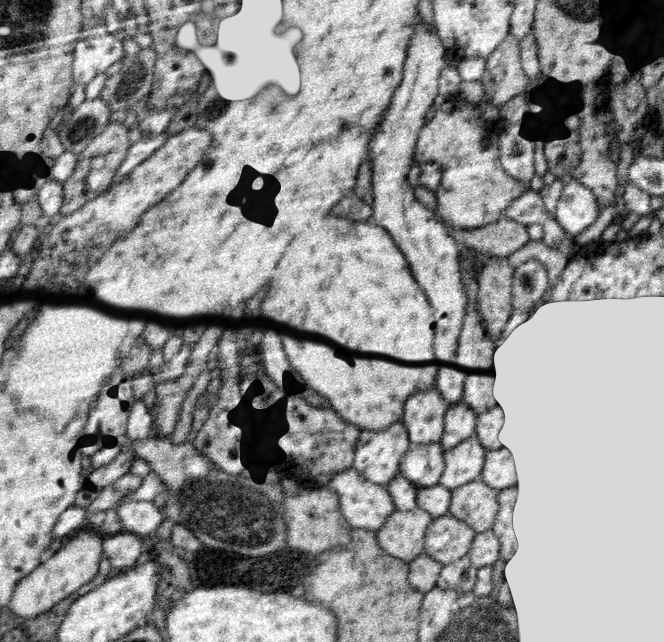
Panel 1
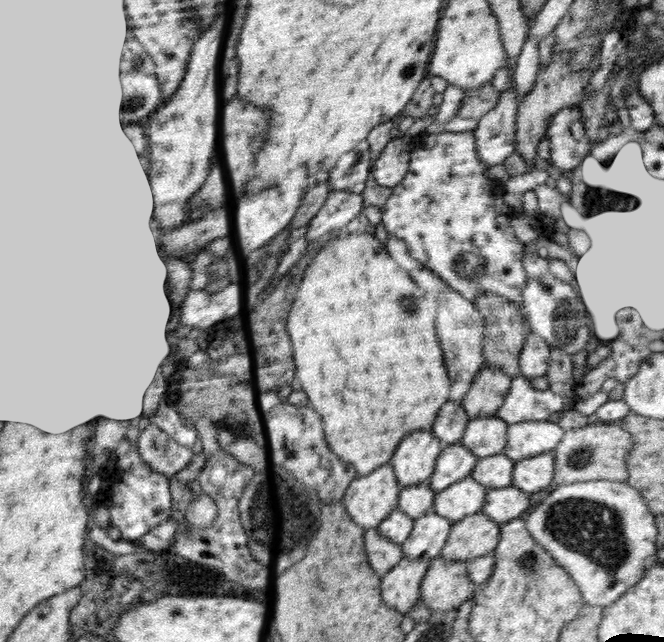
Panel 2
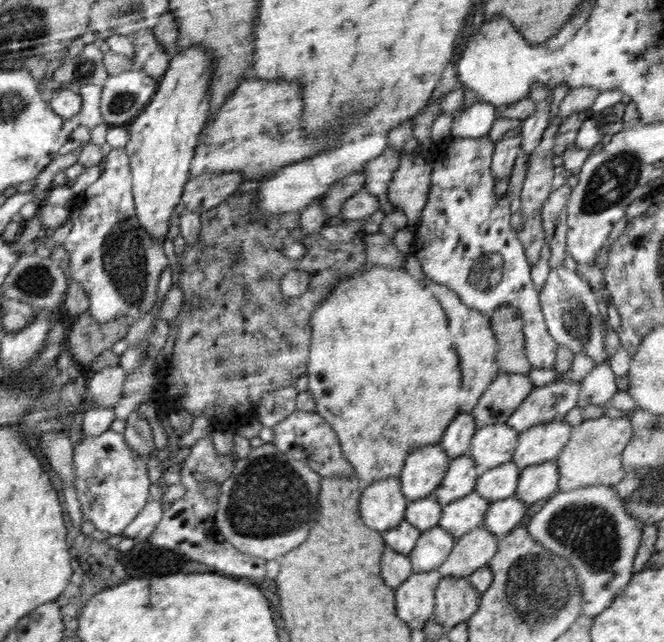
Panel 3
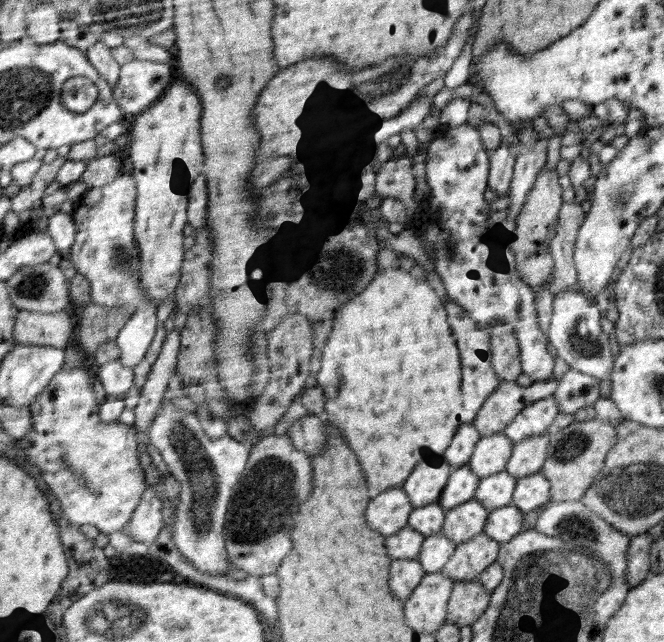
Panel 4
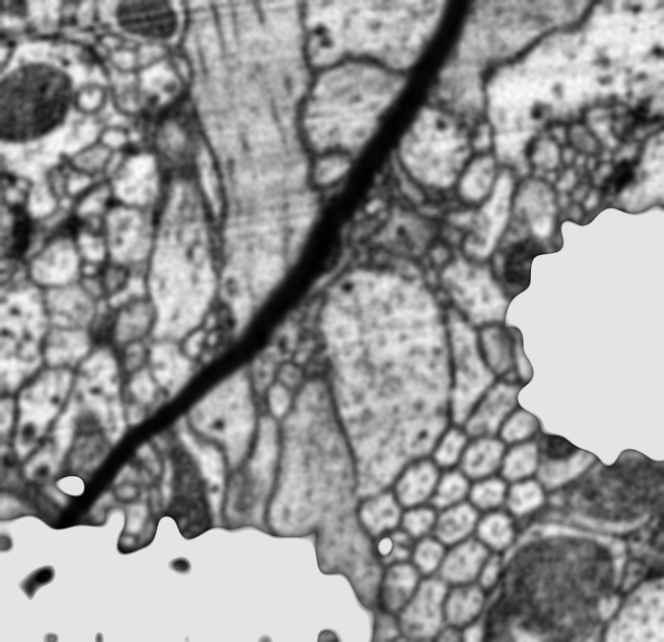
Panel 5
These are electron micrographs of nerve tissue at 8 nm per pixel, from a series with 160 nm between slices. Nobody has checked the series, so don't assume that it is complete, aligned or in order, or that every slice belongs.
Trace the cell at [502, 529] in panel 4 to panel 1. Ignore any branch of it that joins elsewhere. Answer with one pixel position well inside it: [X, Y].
[504, 468]

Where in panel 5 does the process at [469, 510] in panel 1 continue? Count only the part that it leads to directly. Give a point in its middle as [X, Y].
[462, 565]

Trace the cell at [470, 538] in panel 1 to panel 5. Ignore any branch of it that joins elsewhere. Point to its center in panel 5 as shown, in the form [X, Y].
[466, 604]

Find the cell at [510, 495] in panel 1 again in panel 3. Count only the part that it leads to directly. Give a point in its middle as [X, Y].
[534, 598]

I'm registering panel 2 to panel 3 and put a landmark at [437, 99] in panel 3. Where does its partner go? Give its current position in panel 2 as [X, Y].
[416, 98]

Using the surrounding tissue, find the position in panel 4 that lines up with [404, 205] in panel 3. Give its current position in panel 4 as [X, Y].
[397, 194]

